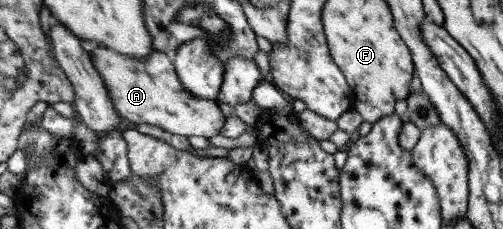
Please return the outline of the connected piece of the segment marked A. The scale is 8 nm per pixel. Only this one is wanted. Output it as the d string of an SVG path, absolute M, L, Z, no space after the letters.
M101 45L99 50L93 50L90 58L93 60L95 68L103 77L105 84L109 86L110 97L112 98L115 108L123 118L134 124L150 124L157 126L163 131L173 134L187 136L203 136L206 139L211 136L220 134L221 129L225 126L228 117L221 112L217 100L211 98L199 98L188 90L181 82L180 75L177 74L172 54L161 53L153 56L147 56L147 60L135 60L129 56L119 54L117 50L109 50L105 45Z

